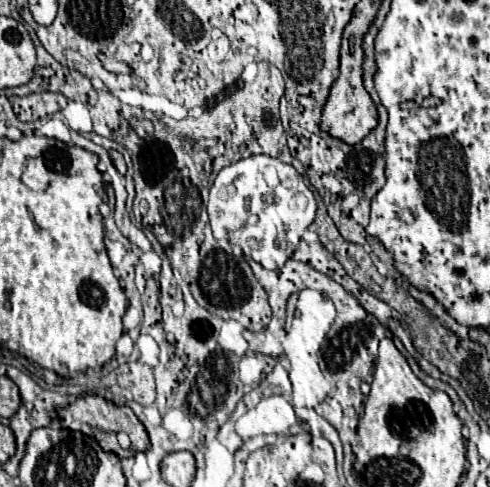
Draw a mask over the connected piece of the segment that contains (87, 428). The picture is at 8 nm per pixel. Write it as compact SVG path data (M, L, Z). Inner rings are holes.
M86 396L86 398L78 398L74 404L66 406L60 410L60 420L62 426L68 430L78 430L86 436L92 436L98 440L98 444L106 450L106 452L114 452L120 458L130 456L130 452L146 452L150 450L150 440L148 440L148 432L142 426L142 422L136 418L136 414L128 408L128 406L114 406L112 402L104 400L102 396ZM118 432L126 432L132 440L132 450L122 450L118 444L116 434Z

